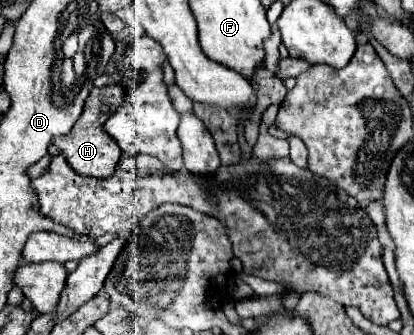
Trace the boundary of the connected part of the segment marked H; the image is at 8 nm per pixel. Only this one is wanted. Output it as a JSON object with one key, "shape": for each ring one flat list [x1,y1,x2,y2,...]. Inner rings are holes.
{"shape":[[111,83,109,87,101,87,101,89,93,87,87,101,85,101,83,113,77,119,77,123,73,125,71,133,65,135,65,137,57,137,53,141,53,145,65,155,65,161,71,165,71,169,75,169,75,173,79,173,83,177,97,177,97,179,105,179,105,177,113,175,113,171,119,163,119,157,121,157,121,149,103,131,103,121,107,119,105,109,115,111,117,105,121,105,123,97,125,97,125,87,121,83]]}

